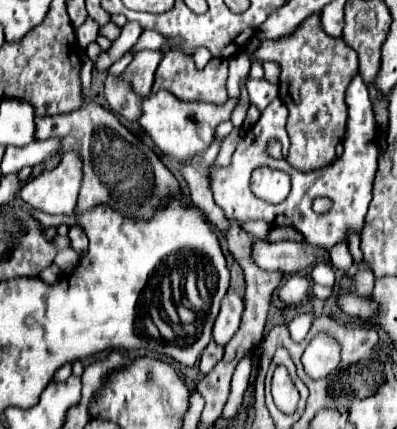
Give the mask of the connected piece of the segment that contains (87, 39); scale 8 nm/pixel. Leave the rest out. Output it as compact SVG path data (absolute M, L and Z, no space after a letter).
M87 18L86 21L75 30L77 44L80 49L86 49L87 46L96 41L99 25L92 18Z

